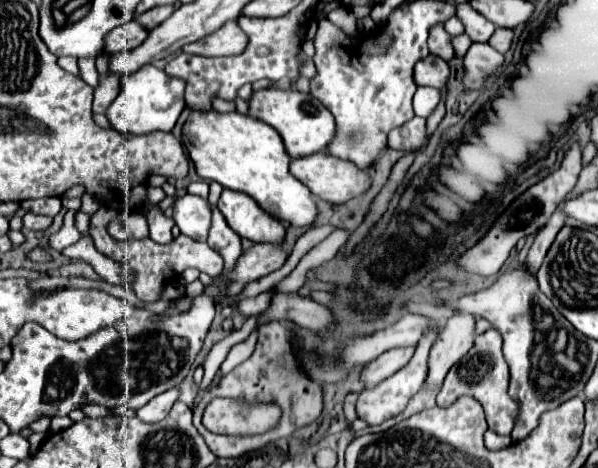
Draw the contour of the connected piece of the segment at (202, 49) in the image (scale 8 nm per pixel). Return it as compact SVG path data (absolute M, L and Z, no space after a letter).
M229 20L217 32L209 34L207 38L195 44L185 46L183 50L199 56L235 56L245 50L245 44L247 44L245 32L241 32L237 20Z

